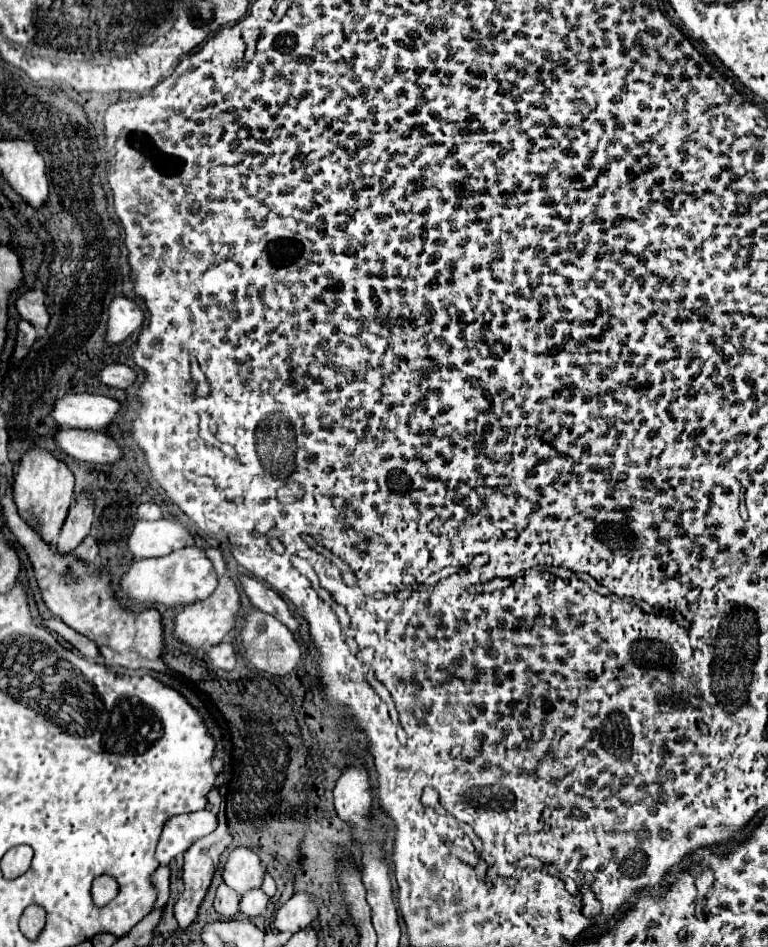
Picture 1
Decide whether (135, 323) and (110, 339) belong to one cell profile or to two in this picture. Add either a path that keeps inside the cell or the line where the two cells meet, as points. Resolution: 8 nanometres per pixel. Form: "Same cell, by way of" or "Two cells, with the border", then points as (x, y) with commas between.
Same cell, by way of (122, 326)

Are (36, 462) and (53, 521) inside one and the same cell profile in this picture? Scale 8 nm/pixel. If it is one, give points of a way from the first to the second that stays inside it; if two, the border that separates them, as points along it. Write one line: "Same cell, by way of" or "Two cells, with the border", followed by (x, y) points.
Same cell, by way of (43, 492)

